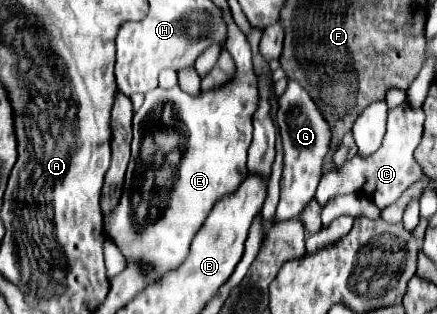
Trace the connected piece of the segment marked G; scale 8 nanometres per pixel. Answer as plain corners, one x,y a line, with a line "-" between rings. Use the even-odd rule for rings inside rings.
289,81
285,93
279,97
279,109
277,109
275,119
279,123
283,149
285,149
281,199
279,199
277,211
275,211
275,221
285,221
285,219
299,215
305,209
305,205
313,199
317,183
321,179
323,157
327,155
327,149
329,149
331,131
329,131
329,125
325,123
323,115
319,113
317,105
309,97
309,93
295,81

